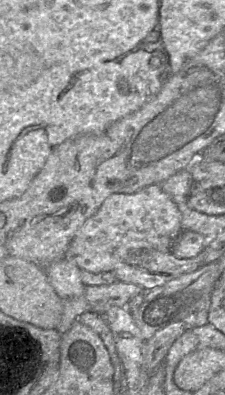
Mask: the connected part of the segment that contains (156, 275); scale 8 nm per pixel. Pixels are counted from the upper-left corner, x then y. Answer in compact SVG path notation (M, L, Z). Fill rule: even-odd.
M138 248L130 250L112 272L118 281L149 290L194 272L203 265L205 265L204 250L194 258L179 259L171 251L161 252L153 248Z

